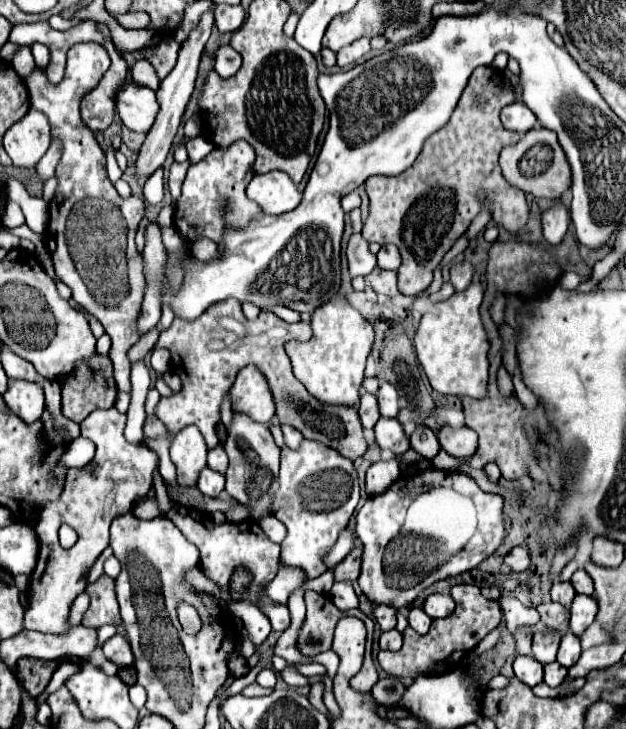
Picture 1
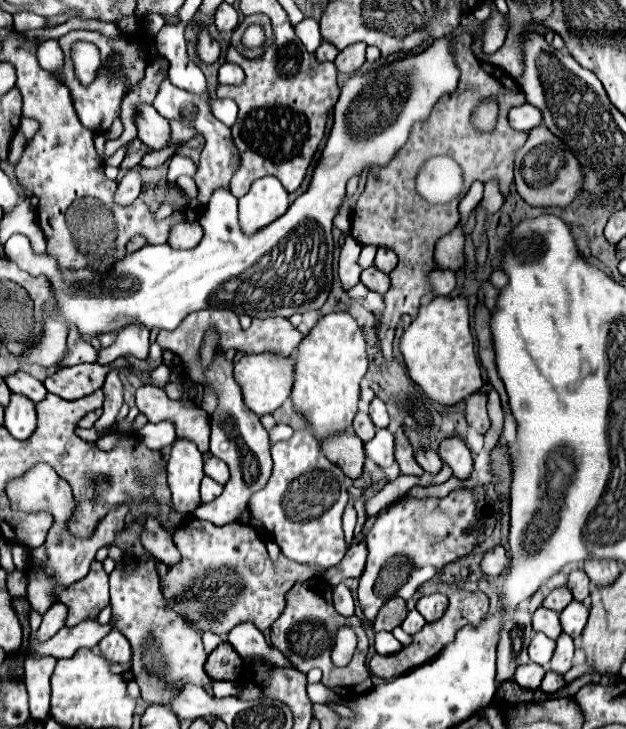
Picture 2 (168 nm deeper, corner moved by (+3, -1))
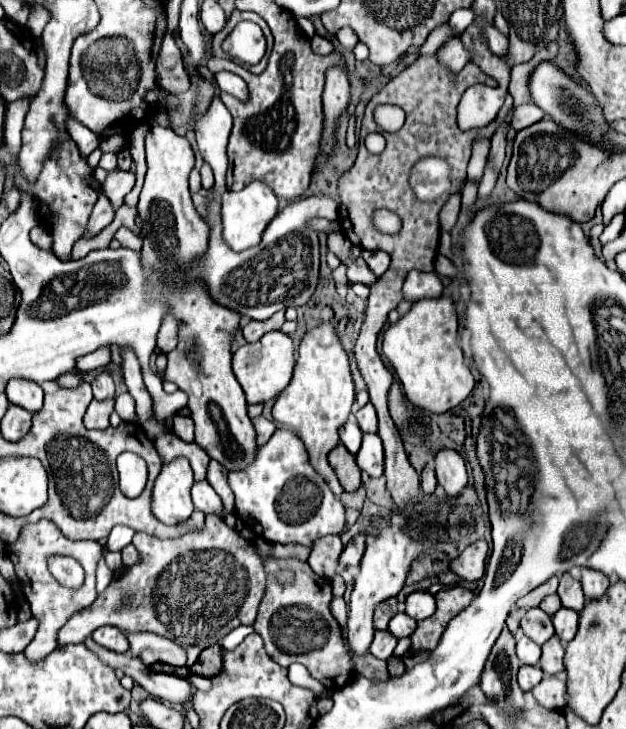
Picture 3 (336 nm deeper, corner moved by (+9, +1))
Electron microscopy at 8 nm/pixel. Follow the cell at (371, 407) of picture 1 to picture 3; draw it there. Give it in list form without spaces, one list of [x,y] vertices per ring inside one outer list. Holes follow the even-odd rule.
[[[351,416],[345,426],[339,430],[339,438],[341,438],[341,444],[345,444],[345,448],[351,452],[351,454],[357,454],[359,446],[361,446],[361,428],[357,426],[357,420],[355,416]]]

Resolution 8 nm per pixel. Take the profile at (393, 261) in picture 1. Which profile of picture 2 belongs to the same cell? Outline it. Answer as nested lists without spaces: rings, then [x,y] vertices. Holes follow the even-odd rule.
[[[379,248],[379,250],[377,250],[377,256],[375,256],[375,266],[377,266],[381,272],[389,274],[389,272],[397,266],[397,254],[391,252],[391,250]]]

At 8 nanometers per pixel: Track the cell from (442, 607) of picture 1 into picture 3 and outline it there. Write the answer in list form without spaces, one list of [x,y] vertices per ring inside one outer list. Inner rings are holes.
[[[413,592],[405,600],[405,612],[415,620],[425,620],[435,612],[435,596],[431,592]]]

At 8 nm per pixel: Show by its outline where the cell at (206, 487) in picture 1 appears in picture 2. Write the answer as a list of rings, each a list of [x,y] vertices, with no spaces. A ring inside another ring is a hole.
[[[205,476],[205,478],[201,480],[201,502],[211,502],[211,500],[215,500],[221,492],[223,492],[223,486],[217,484],[215,480],[211,480],[209,476]]]

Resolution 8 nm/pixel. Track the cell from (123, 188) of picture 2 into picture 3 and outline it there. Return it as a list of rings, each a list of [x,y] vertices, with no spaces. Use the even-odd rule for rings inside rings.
[[[101,194],[101,198],[97,200],[97,204],[93,208],[93,214],[89,218],[89,228],[85,232],[85,238],[91,238],[91,236],[99,234],[107,224],[113,222],[113,218],[115,218],[115,208],[113,208],[111,200],[105,194]]]

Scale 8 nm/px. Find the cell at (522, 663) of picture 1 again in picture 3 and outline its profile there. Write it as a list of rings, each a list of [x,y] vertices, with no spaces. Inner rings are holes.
[[[521,666],[519,668],[517,680],[519,680],[519,686],[521,686],[523,692],[537,686],[541,682],[541,678],[543,678],[543,670],[539,666]]]

